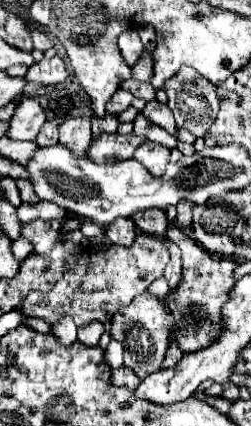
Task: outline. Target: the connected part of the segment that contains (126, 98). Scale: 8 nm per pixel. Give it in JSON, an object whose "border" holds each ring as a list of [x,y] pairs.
{"border":[[[120,88],[120,90],[112,96],[112,100],[108,102],[108,112],[110,112],[110,114],[120,114],[120,112],[124,112],[124,110],[130,106],[130,102],[132,102],[132,94]]]}

